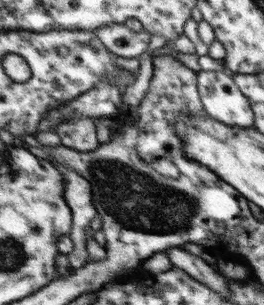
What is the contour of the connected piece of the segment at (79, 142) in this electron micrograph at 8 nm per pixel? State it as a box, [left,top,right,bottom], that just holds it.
[55,118,100,152]

